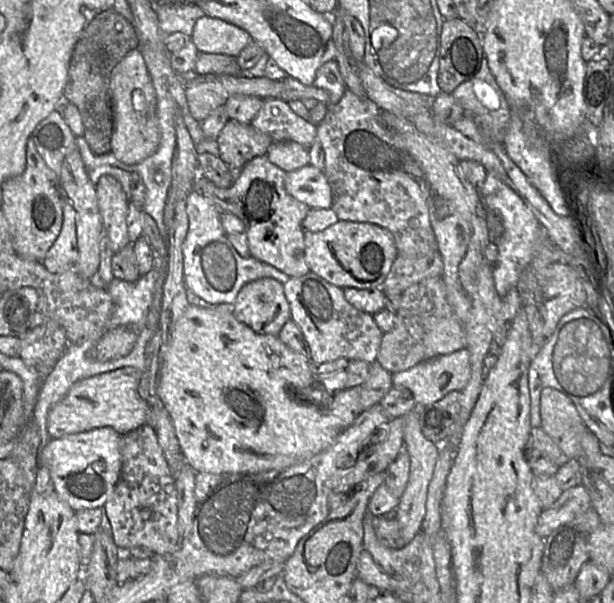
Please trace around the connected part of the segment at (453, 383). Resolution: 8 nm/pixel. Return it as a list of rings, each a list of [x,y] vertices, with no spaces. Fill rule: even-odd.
[[[465,347],[392,374],[393,386],[408,388],[413,393],[417,405],[432,404],[451,391],[462,391],[466,387],[471,376],[470,353]]]

